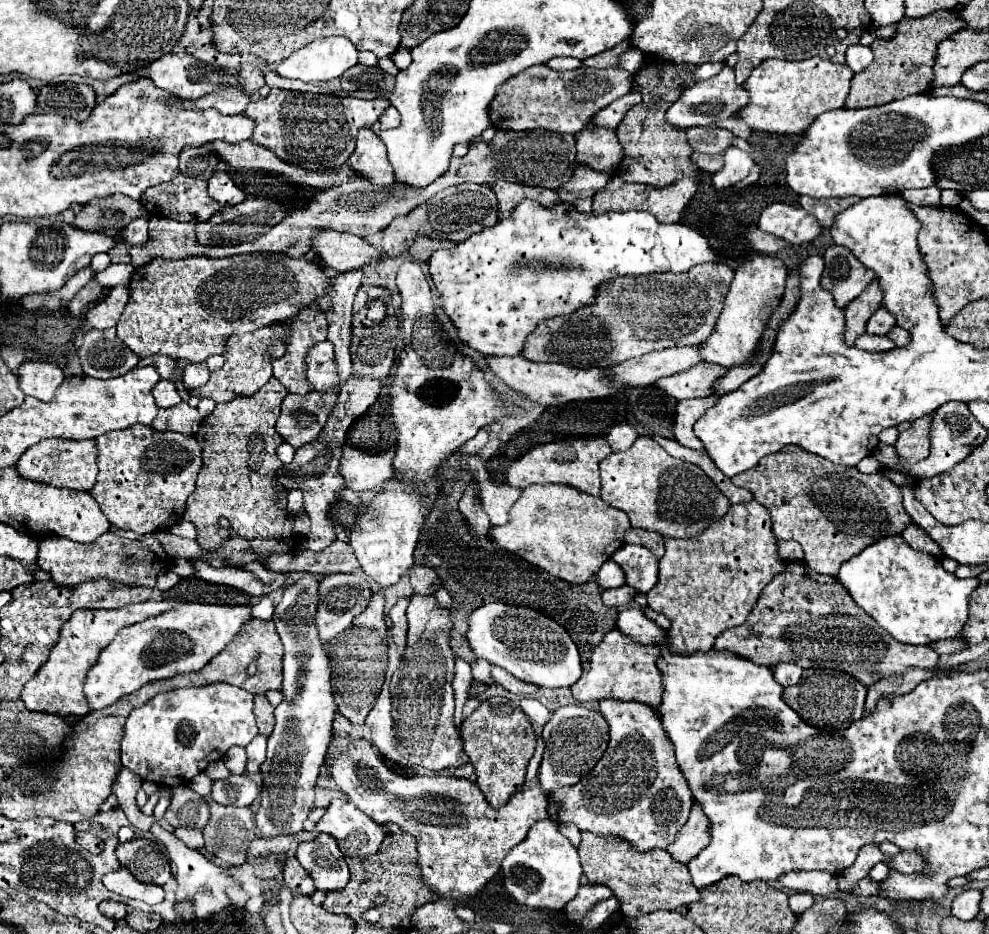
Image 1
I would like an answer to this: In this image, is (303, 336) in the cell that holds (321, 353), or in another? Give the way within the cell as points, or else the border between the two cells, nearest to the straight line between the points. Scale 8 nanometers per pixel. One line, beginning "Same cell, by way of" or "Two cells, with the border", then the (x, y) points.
Two cells, with the border (313, 391), (313, 387), (310, 385), (306, 378), (307, 356), (309, 350), (316, 346), (316, 344), (324, 342), (324, 340), (328, 339)

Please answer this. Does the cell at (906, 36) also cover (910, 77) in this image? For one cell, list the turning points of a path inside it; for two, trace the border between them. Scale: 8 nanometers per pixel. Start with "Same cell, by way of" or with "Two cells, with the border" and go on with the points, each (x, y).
Same cell, by way of (911, 68), (915, 74)

